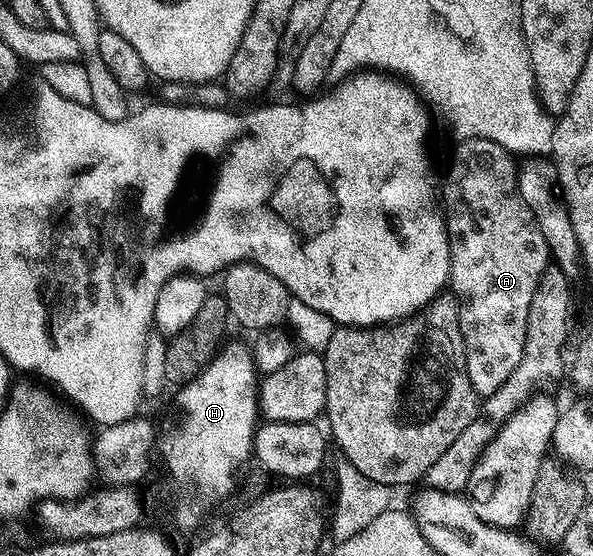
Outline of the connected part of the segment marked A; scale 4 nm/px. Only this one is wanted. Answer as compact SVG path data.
M461 139L458 144L453 151L453 160L449 163L449 172L443 175L443 214L445 227L449 231L449 283L452 290L460 296L459 325L465 342L467 373L471 377L471 385L475 389L475 393L479 397L484 397L495 393L495 389L499 389L499 385L503 385L503 381L507 381L507 377L511 377L515 365L519 365L519 357L523 357L523 341L527 337L527 309L531 309L531 297L535 297L539 277L543 275L545 268L550 264L551 256L547 249L547 241L543 241L543 233L539 233L539 229L531 217L531 209L527 209L523 197L519 197L517 163L514 156L506 148L495 145L493 139Z

